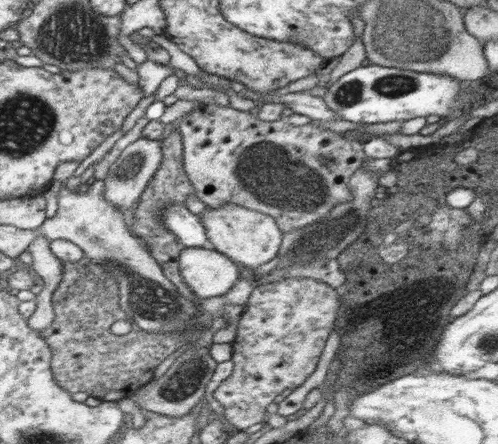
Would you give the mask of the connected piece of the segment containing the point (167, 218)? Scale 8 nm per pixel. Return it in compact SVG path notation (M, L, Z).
M168 203L161 214L163 225L172 231L182 247L209 246L206 229L198 215L191 213L182 203Z

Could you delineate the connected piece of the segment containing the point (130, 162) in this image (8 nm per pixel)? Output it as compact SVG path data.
M140 138L130 143L121 153L118 159L109 168L108 176L104 179L104 200L124 211L138 203L144 193L149 180L159 169L163 159L160 140Z

